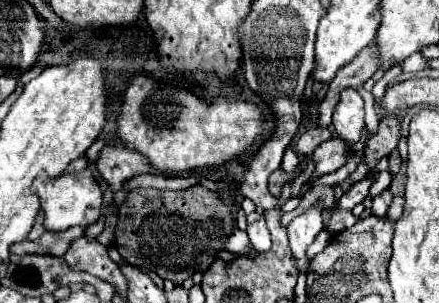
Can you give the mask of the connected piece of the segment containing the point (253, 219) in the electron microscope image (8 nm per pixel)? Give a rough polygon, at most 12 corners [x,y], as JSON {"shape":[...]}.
{"shape":[[261,213],[247,215],[247,235],[255,251],[271,249]]}

